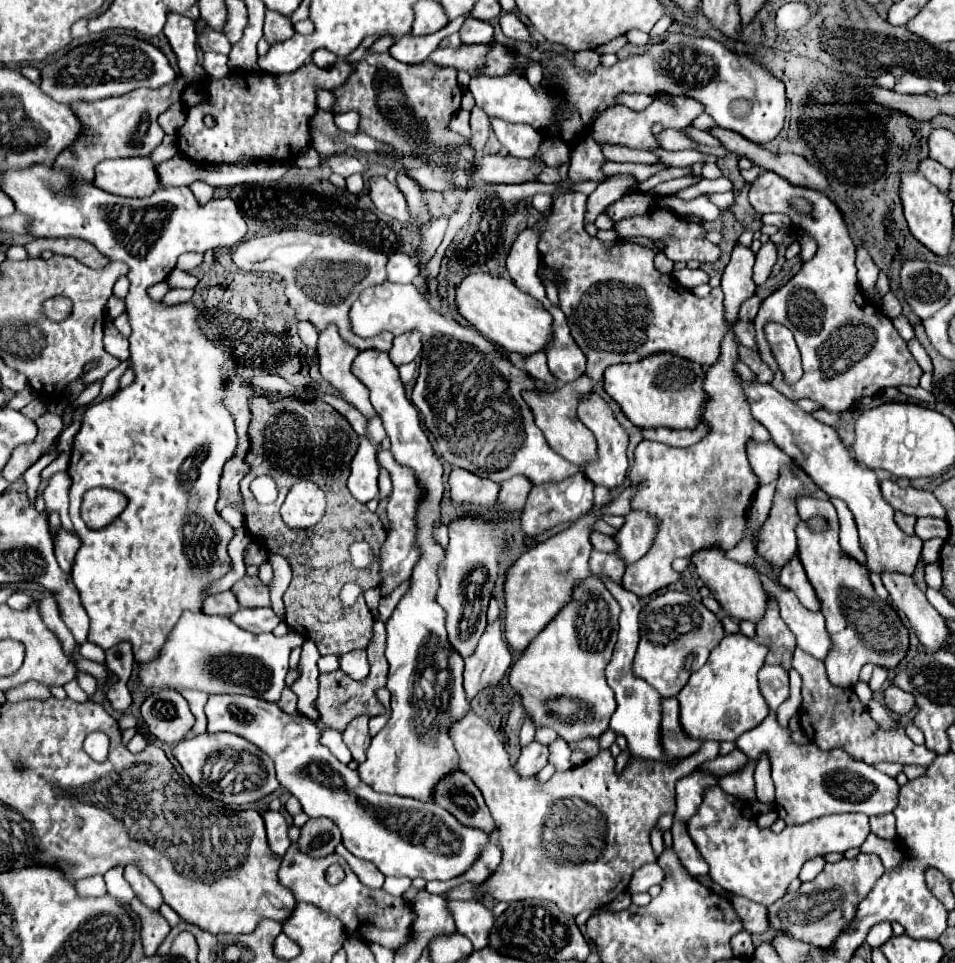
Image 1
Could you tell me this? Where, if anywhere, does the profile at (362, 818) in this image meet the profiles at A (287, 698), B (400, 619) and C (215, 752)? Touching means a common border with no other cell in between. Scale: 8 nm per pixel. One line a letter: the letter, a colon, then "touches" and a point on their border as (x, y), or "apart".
A: touches (283, 711)
B: touches (388, 793)
C: touches (254, 745)

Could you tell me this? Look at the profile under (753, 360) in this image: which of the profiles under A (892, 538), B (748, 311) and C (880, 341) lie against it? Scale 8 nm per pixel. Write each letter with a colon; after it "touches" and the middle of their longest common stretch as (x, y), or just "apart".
A: touches (762, 381)
B: apart
C: touches (766, 365)

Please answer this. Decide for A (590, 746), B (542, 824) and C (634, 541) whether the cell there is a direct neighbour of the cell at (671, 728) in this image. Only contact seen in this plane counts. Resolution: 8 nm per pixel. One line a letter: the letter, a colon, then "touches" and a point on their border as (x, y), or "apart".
A: apart
B: touches (690, 754)
C: apart

